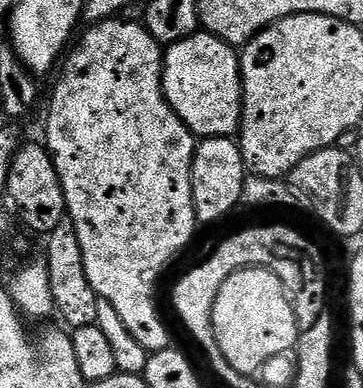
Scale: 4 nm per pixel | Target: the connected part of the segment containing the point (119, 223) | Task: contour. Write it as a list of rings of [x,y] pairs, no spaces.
[[[109,20],[106,22],[97,22],[87,27],[88,31],[79,38],[75,43],[74,49],[67,55],[66,61],[63,63],[64,71],[60,74],[60,79],[56,82],[56,87],[52,90],[52,103],[48,106],[48,139],[46,145],[49,154],[52,156],[52,163],[58,172],[58,180],[64,189],[64,199],[68,205],[66,211],[67,217],[74,224],[74,232],[78,232],[78,244],[82,244],[82,264],[86,264],[86,280],[90,280],[90,288],[94,288],[96,295],[102,300],[110,300],[111,306],[118,311],[118,317],[122,320],[122,324],[126,324],[126,329],[130,331],[130,336],[134,336],[134,340],[138,340],[138,344],[142,344],[142,348],[146,348],[150,352],[158,350],[169,349],[170,342],[168,342],[168,326],[160,319],[160,310],[156,307],[156,281],[160,278],[160,273],[164,270],[164,265],[191,240],[196,234],[198,223],[196,221],[196,209],[194,208],[194,196],[192,195],[192,161],[194,160],[194,152],[196,151],[197,137],[191,134],[186,128],[184,121],[177,116],[174,108],[170,108],[170,104],[164,99],[164,56],[160,43],[154,40],[154,36],[150,36],[150,32],[140,22],[126,22],[123,20]]]

